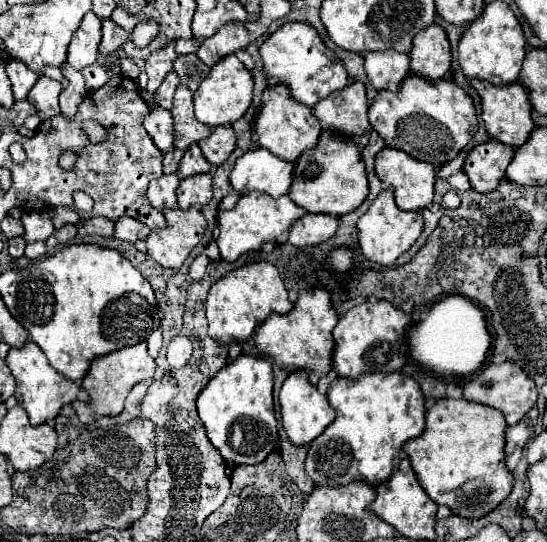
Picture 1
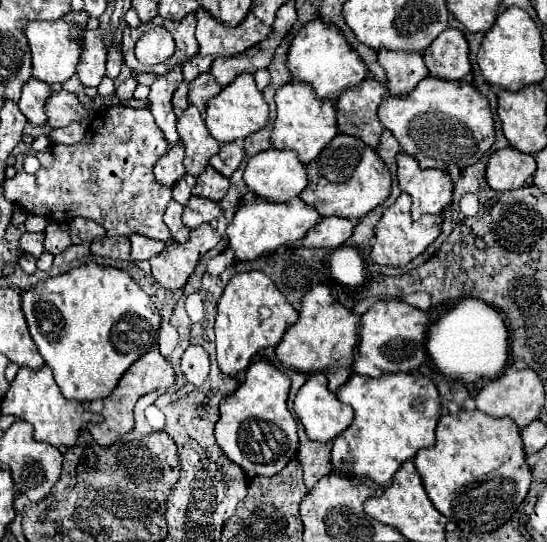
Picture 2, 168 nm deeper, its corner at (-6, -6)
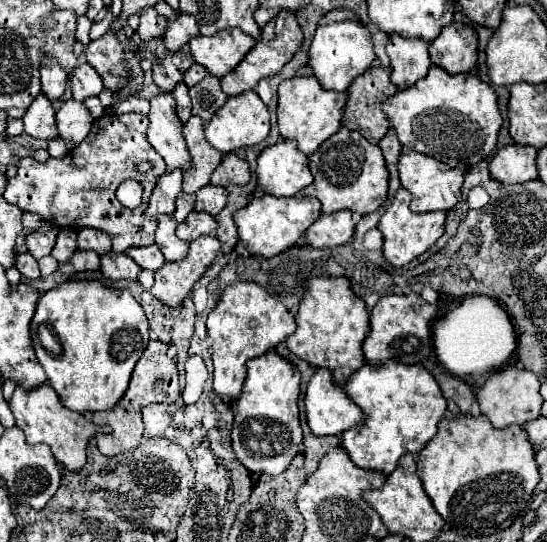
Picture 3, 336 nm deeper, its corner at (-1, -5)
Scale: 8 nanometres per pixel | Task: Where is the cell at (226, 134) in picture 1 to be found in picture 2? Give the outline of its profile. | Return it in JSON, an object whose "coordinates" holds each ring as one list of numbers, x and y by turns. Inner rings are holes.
{"coordinates":[[225,144,225,146,221,148,221,152,211,158,209,164,211,164,219,174,223,174,225,178,229,178,229,176,239,168,243,156,245,156,245,150,243,150,241,146,237,146,237,144]]}

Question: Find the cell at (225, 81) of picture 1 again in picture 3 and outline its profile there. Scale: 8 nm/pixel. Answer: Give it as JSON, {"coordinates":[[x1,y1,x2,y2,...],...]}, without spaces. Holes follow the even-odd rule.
{"coordinates":[[246,91,234,97,228,97,226,103,216,111,216,115,206,123,206,141,218,149,222,155,230,151,238,151,242,147,250,147,266,139,270,133,270,115,264,101,258,97,256,91]]}

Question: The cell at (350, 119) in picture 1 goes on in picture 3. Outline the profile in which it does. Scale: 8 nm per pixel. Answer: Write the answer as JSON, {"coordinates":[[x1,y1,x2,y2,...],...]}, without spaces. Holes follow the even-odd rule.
{"coordinates":[[382,67,366,69,358,79,354,79,354,83,348,87,346,93,348,93,348,101,342,113,342,125,360,131,370,143,378,143,390,127,386,115,380,109,380,103,396,93,396,87,390,83,390,69,382,69]]}

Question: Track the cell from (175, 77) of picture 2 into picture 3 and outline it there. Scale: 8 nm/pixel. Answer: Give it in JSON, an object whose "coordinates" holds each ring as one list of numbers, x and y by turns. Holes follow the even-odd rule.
{"coordinates":[[156,93,150,97,148,141,164,157,168,171,190,167,190,155,182,137,182,123,176,117,176,101,172,93]]}

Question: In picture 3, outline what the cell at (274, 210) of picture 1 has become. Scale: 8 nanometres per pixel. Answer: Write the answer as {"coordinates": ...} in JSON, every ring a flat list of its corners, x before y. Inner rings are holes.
{"coordinates":[[272,195,254,197,246,207,234,213,234,223,238,227,238,239,246,245,252,255,274,257,288,247,294,247,304,231,320,217,320,203,314,197,292,197,278,199]]}

